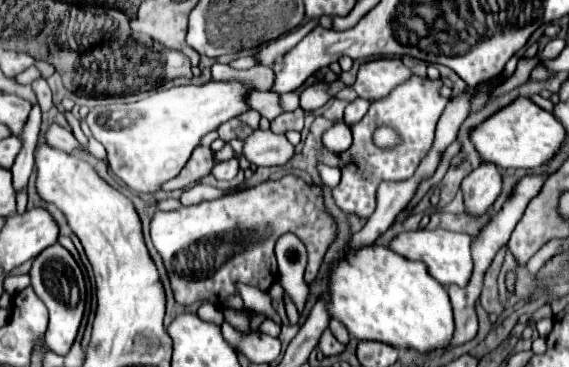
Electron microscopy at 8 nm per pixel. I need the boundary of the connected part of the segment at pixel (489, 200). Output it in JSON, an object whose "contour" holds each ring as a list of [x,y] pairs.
{"contour":[[[494,164],[478,166],[462,182],[466,214],[472,218],[484,216],[488,208],[494,204],[494,200],[498,198],[500,188],[502,188],[502,178]]]}

